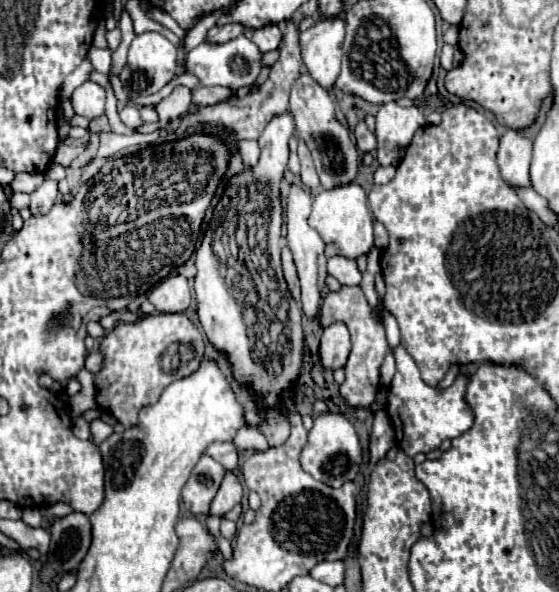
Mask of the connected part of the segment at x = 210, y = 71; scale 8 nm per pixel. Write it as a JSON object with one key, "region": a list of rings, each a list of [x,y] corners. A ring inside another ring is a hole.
{"region":[[[237,37],[237,39],[231,39],[231,41],[227,41],[227,43],[201,43],[201,45],[197,45],[195,49],[191,49],[191,51],[187,53],[185,69],[187,69],[187,73],[195,75],[195,77],[201,81],[201,85],[205,85],[205,87],[221,85],[221,87],[229,87],[229,89],[237,91],[237,89],[241,89],[241,87],[251,85],[251,83],[257,79],[257,75],[259,75],[259,71],[261,71],[261,57],[263,57],[263,53],[257,49],[257,45],[255,45],[253,41],[249,41],[247,37]],[[237,55],[241,55],[241,57],[245,57],[245,59],[249,61],[249,73],[247,73],[247,75],[235,75],[235,73],[231,71],[229,63],[231,63]]]}

